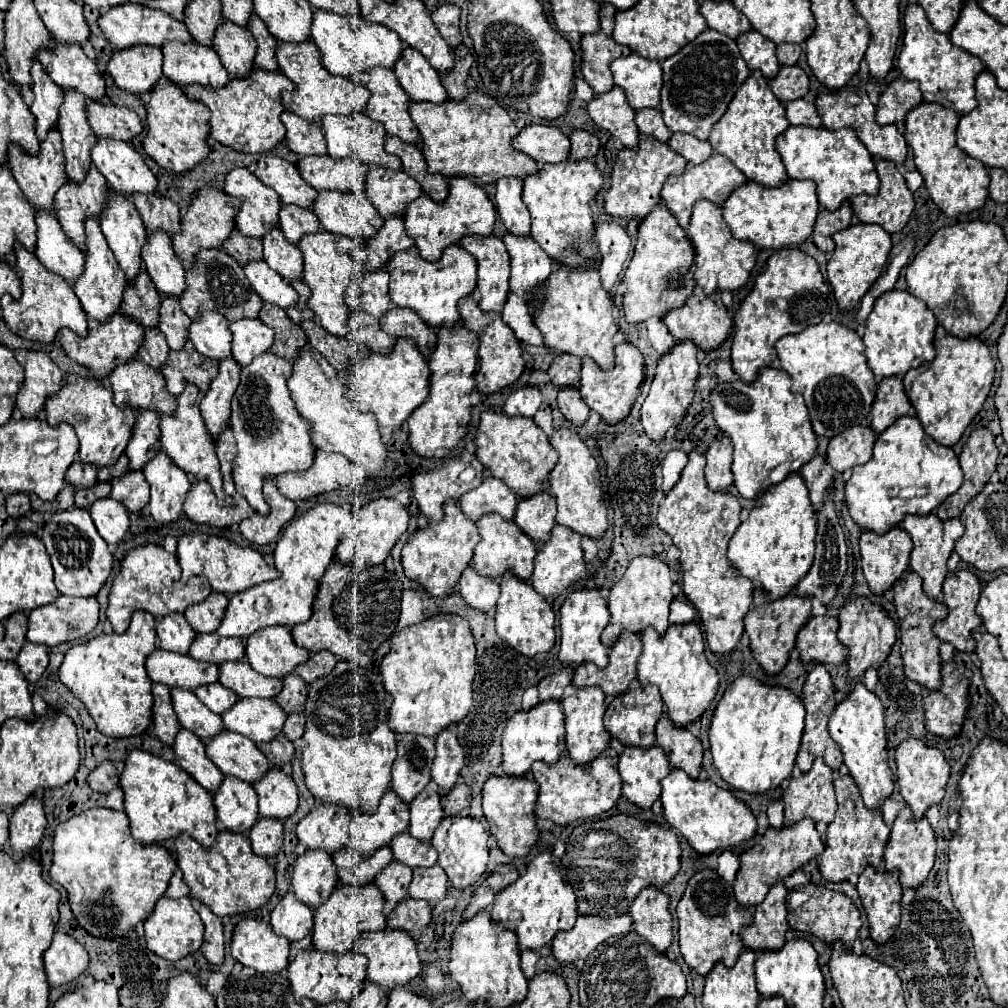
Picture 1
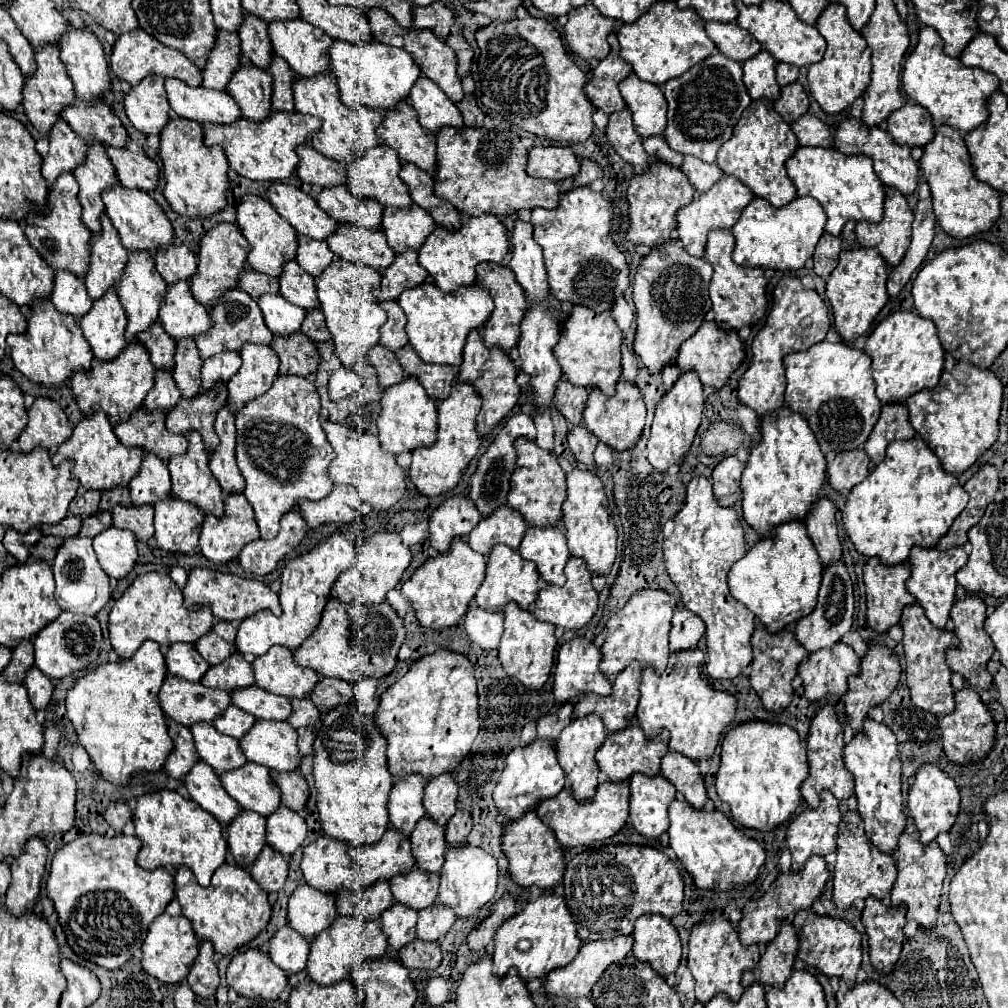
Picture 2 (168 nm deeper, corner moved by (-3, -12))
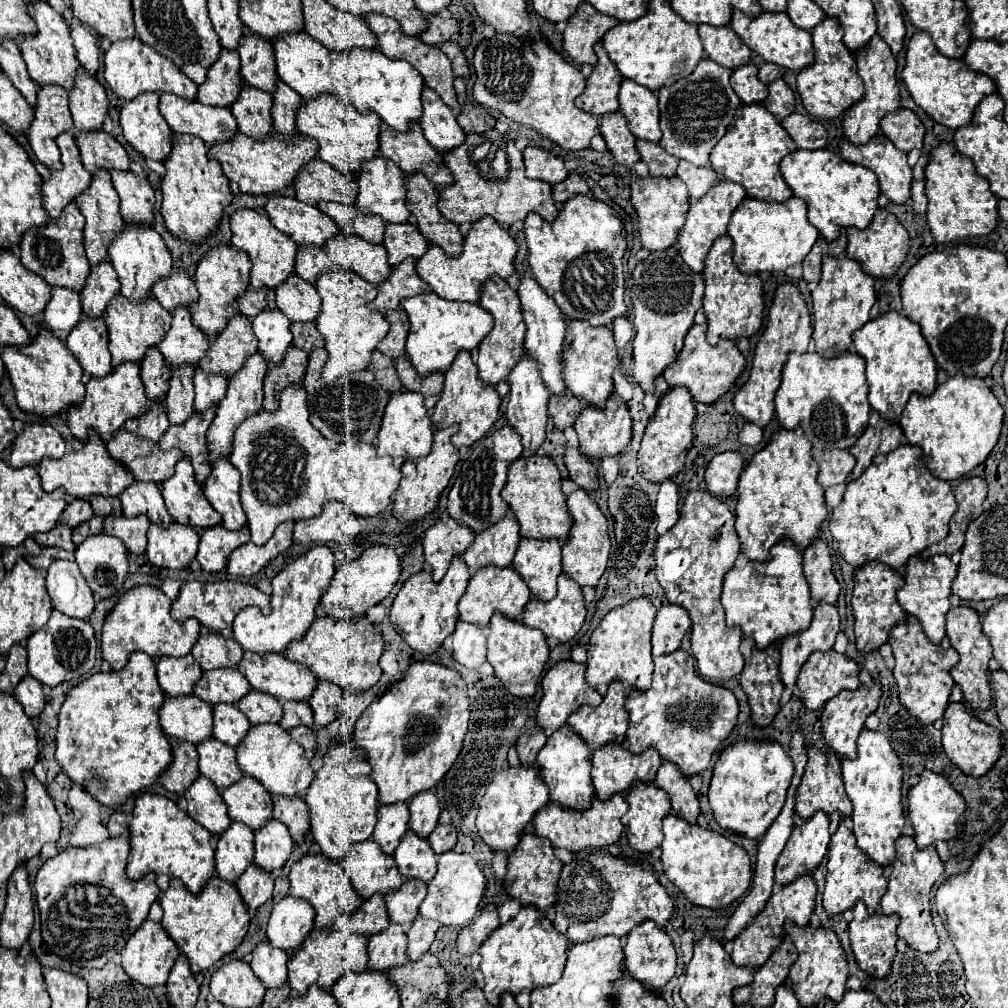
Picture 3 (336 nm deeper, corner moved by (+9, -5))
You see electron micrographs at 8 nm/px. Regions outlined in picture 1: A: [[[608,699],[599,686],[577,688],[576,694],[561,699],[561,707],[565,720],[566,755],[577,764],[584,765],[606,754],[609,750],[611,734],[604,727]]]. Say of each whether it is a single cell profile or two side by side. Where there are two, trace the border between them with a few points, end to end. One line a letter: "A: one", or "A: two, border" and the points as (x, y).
A: one

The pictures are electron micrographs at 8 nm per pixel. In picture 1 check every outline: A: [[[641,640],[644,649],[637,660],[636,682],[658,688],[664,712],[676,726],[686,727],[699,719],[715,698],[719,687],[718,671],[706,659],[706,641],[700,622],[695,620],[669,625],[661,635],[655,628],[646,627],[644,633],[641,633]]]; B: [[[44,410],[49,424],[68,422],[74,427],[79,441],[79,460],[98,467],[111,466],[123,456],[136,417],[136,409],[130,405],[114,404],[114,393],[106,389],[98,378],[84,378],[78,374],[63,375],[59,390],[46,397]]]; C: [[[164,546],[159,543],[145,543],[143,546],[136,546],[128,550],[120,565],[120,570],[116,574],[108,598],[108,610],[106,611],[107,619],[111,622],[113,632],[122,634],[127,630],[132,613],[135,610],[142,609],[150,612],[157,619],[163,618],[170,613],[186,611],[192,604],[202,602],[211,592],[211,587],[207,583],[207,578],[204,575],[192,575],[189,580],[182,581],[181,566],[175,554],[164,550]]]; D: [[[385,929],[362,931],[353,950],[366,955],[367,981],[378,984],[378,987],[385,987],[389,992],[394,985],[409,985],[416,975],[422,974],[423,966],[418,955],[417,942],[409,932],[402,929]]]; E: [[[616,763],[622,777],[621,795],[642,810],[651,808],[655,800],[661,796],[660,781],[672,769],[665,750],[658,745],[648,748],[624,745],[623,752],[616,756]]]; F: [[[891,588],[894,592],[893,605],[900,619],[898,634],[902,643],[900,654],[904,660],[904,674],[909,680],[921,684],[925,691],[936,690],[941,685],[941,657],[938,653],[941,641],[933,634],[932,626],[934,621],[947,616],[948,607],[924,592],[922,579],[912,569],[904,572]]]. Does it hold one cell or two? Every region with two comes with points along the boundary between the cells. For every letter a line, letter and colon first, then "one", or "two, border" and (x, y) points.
A: one
B: one
C: one
D: one
E: one
F: one

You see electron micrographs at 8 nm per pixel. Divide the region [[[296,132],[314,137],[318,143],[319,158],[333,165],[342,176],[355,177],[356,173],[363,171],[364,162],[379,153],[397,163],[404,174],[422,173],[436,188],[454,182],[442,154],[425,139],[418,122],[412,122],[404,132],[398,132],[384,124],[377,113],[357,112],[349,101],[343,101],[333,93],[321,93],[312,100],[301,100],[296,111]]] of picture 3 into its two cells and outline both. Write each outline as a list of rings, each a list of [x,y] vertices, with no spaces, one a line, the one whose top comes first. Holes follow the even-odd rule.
[[[321,93],[312,100],[301,100],[296,111],[296,132],[302,136],[314,137],[318,143],[318,156],[342,176],[355,177],[363,171],[366,160],[378,155],[380,127],[383,122],[377,113],[357,112],[349,101],[339,99],[333,93]]]
[[[418,122],[409,124],[409,127],[404,132],[398,132],[383,123],[380,127],[378,141],[379,154],[397,163],[404,174],[422,173],[436,188],[441,188],[441,186],[450,185],[451,182],[454,182],[451,171],[444,164],[442,154],[425,139]]]

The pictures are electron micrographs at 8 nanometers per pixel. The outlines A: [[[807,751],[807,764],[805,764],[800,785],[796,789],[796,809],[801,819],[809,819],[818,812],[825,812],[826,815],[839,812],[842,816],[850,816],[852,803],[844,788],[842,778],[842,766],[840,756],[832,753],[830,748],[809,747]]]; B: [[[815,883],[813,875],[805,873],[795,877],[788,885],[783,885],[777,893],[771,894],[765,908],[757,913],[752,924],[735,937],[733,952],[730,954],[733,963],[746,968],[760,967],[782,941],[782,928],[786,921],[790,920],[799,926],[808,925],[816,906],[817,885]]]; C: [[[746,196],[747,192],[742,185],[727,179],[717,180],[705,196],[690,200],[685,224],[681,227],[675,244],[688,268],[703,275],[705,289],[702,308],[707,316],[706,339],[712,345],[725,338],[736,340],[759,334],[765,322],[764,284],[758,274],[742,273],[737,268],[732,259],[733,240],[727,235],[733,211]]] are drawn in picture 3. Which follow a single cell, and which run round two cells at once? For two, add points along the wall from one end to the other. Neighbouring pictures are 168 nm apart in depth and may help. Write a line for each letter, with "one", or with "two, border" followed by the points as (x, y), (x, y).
A: one
B: one
C: two, border (726, 234), (721, 234), (708, 248), (704, 257), (702, 272)

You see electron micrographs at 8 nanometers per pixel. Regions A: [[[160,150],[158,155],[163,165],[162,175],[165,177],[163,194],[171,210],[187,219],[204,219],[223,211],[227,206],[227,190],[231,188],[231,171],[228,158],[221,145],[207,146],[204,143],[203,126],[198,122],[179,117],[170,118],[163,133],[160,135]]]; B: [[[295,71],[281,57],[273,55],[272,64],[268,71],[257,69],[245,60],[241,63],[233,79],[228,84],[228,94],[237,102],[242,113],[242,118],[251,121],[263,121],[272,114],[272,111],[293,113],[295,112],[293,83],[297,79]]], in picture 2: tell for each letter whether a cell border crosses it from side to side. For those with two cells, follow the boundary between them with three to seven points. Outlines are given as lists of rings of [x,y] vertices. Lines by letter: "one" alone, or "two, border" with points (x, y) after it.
A: one
B: two, border (268, 71), (272, 77), (272, 110)

